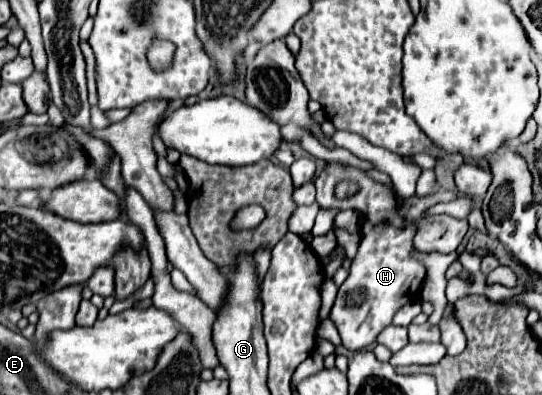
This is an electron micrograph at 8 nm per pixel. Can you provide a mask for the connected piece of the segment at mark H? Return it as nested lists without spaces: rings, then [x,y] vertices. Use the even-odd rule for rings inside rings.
[[[327,163],[323,173],[315,181],[317,203],[323,209],[355,209],[363,215],[359,251],[351,261],[349,277],[339,287],[335,305],[331,309],[331,321],[335,323],[341,343],[349,351],[361,351],[373,347],[379,331],[391,325],[393,315],[403,305],[411,303],[411,291],[417,291],[425,279],[425,267],[411,259],[415,223],[407,223],[397,213],[397,203],[389,187],[369,179],[363,171],[345,163]],[[341,181],[353,181],[359,185],[359,193],[353,199],[337,199],[335,185]]]

